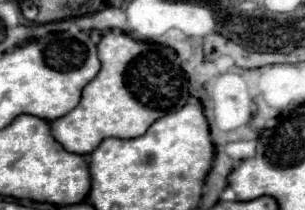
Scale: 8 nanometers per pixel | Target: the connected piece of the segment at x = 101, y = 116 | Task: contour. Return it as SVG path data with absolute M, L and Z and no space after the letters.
M109 30L97 44L97 54L99 54L99 62L101 62L101 70L99 74L83 88L79 106L75 106L75 110L71 110L69 114L65 114L63 118L57 118L55 122L49 122L51 126L51 134L53 138L67 150L73 154L89 154L93 152L101 140L113 136L113 138L137 138L143 136L147 132L147 128L161 116L175 112L179 108L183 108L189 100L189 84L187 84L187 76L181 70L181 66L177 64L175 58L175 50L159 46L159 44L151 44L151 42L137 42L131 36L127 36L121 30Z

